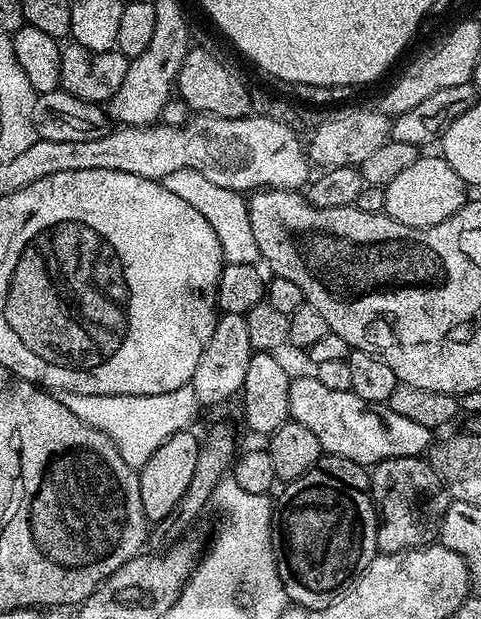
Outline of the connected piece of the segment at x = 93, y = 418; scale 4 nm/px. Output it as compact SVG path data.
M193 387L172 390L168 394L76 394L65 393L64 402L76 418L88 426L100 430L120 450L120 457L128 466L141 470L144 462L160 450L163 442L168 442L172 434L185 432L198 416L200 405Z

